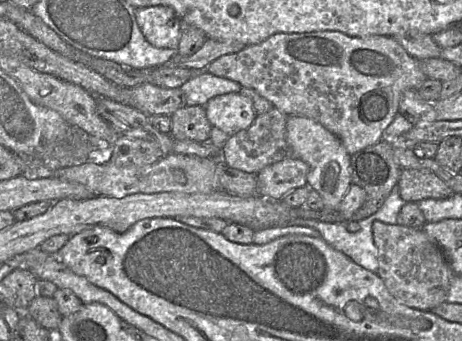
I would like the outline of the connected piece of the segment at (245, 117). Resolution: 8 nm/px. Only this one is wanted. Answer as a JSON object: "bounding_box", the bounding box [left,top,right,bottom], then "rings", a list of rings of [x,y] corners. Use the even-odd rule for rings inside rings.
{"bounding_box":[204,93,257,136],"rings":[[[239,93],[213,97],[204,109],[211,125],[229,136],[247,129],[257,116],[252,101]]]}

